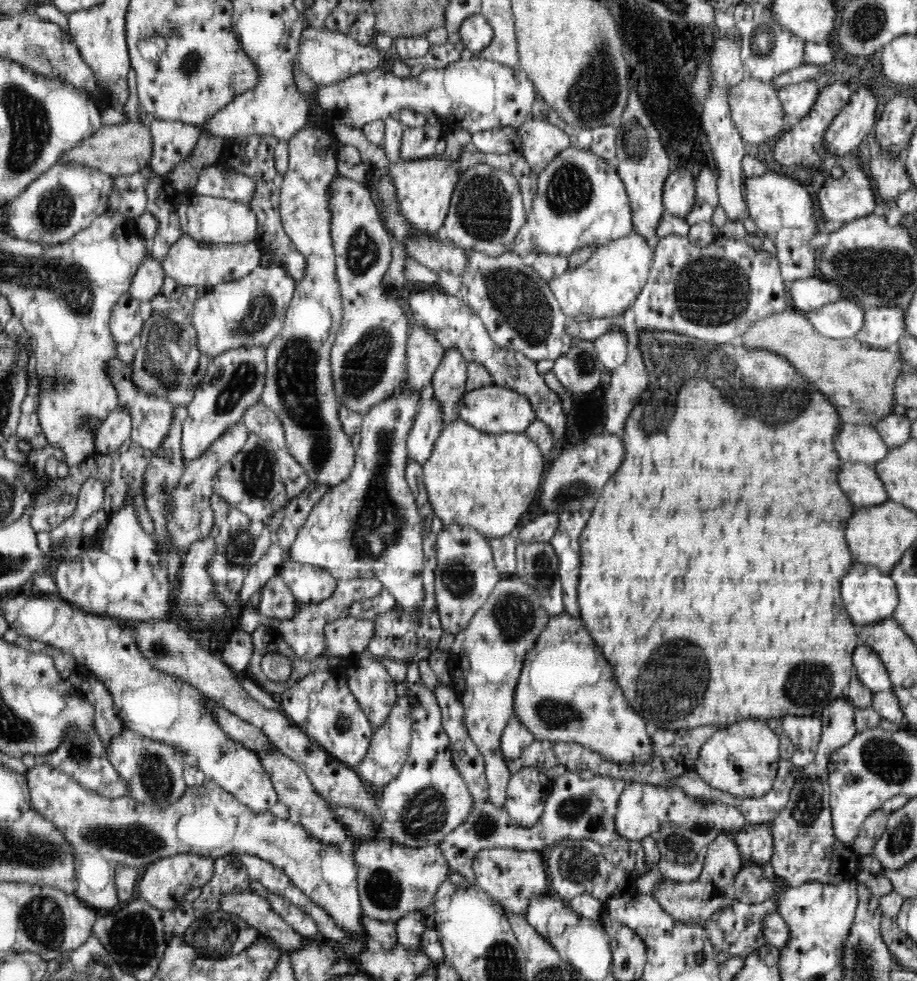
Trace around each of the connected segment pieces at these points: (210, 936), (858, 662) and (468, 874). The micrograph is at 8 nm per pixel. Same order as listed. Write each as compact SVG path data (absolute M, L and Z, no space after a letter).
M220 910L192 922L182 938L198 957L222 960L243 952L261 935L242 918Z
M858 643L853 654L853 668L854 676L873 693L892 690L887 668L869 646Z
M439 683L433 690L442 712L442 722L450 744L453 747L453 756L456 769L468 784L468 789L474 799L474 808L466 822L462 822L459 828L446 834L439 844L441 852L446 860L459 876L463 876L467 882L475 883L472 866L475 854L486 846L506 846L523 851L543 851L564 839L582 840L588 839L598 844L608 844L618 836L615 831L615 811L617 810L618 798L626 786L622 779L610 778L609 776L588 775L580 772L566 771L553 781L552 794L548 796L543 816L532 828L521 828L509 817L508 811L496 808L489 800L487 778L485 775L485 760L478 750L476 743L468 734L465 720L465 709L460 697L452 688Z

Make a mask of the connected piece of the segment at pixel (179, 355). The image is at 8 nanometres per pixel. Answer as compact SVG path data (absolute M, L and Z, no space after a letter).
M154 309L136 341L132 362L132 381L140 389L165 398L173 405L187 407L208 370L210 358L197 350L196 329L186 312L178 309Z

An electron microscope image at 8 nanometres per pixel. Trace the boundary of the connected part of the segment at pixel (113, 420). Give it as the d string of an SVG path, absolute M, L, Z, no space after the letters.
M125 408L115 409L103 422L96 434L94 446L99 455L110 455L118 451L120 445L132 438L132 421Z

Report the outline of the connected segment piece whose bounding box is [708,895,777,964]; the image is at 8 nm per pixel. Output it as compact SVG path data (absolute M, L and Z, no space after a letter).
M776 895L761 904L742 904L738 901L735 903L736 906L728 906L728 910L724 910L724 918L720 918L720 922L712 922L712 930L708 930L708 934L712 934L712 938L709 939L710 943L712 942L712 947L716 946L715 955L718 964L734 956L745 958L748 954L768 944L764 937L762 918L772 912L777 912Z

